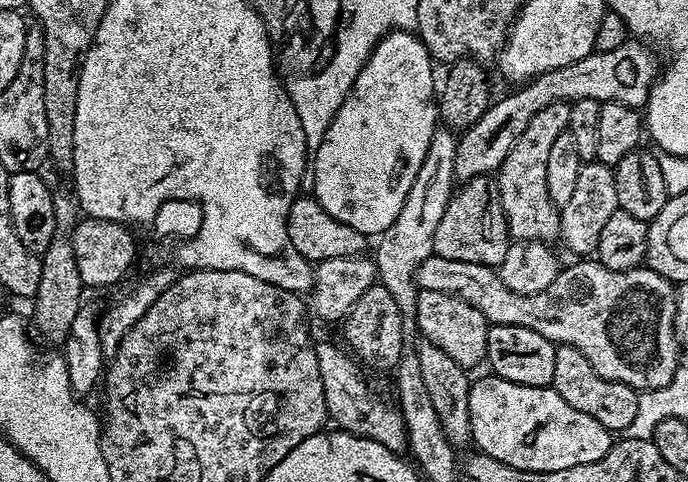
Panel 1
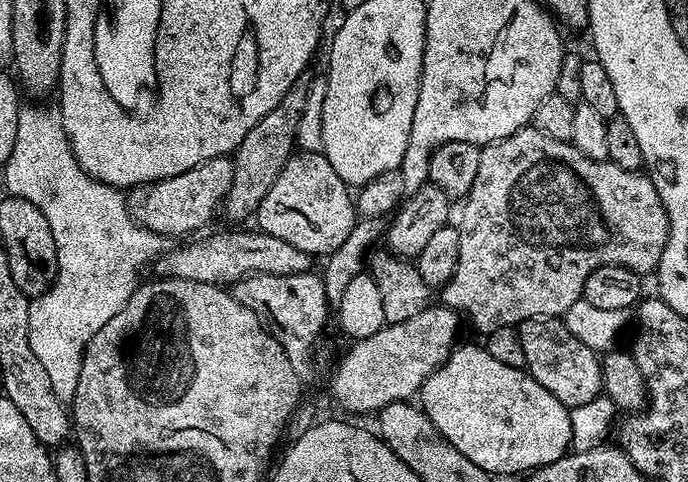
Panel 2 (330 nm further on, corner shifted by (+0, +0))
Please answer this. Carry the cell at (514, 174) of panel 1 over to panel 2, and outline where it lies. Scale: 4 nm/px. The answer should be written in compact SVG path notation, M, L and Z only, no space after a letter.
M530 126L520 128L506 138L481 147L478 174L463 204L464 209L461 210L460 221L458 221L460 229L458 266L454 266L454 274L450 282L444 284L442 304L445 308L452 308L453 311L459 313L467 323L469 320L481 334L487 334L499 328L519 326L522 321L539 316L563 317L564 312L570 310L570 306L574 306L574 302L582 299L586 278L590 278L590 274L594 274L594 270L602 266L624 264L634 272L651 273L658 266L658 258L662 258L662 250L666 246L668 237L666 206L662 206L662 198L658 198L658 190L654 190L652 180L643 171L627 172L609 159L591 160L586 158L586 154L582 154L571 142L546 138L546 134L538 134L538 130Z

